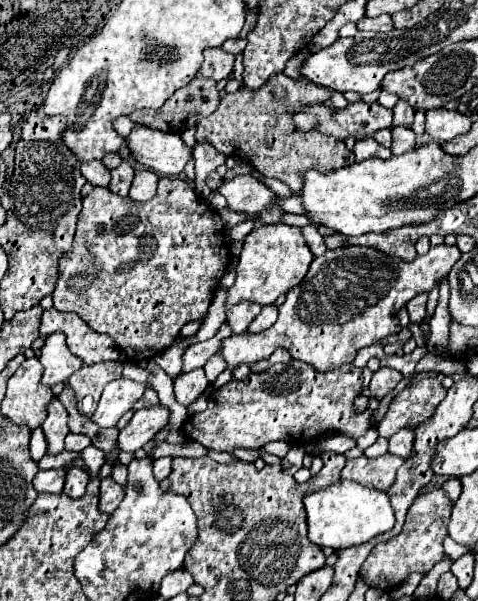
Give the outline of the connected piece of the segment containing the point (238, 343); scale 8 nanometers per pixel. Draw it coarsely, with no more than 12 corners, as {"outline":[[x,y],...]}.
{"outline":[[371,247],[315,257],[267,331],[223,339],[227,367],[279,347],[319,371],[399,333],[397,311],[461,251],[411,263]]}

